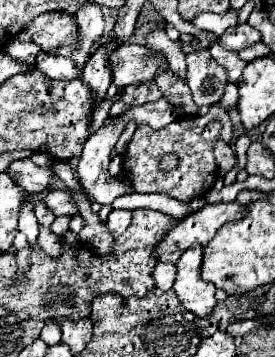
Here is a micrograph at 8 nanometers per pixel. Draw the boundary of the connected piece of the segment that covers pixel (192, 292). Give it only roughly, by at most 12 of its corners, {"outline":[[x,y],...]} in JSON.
{"outline":[[187,249],[177,261],[173,289],[185,309],[209,317],[215,287],[201,279],[203,249]]}

